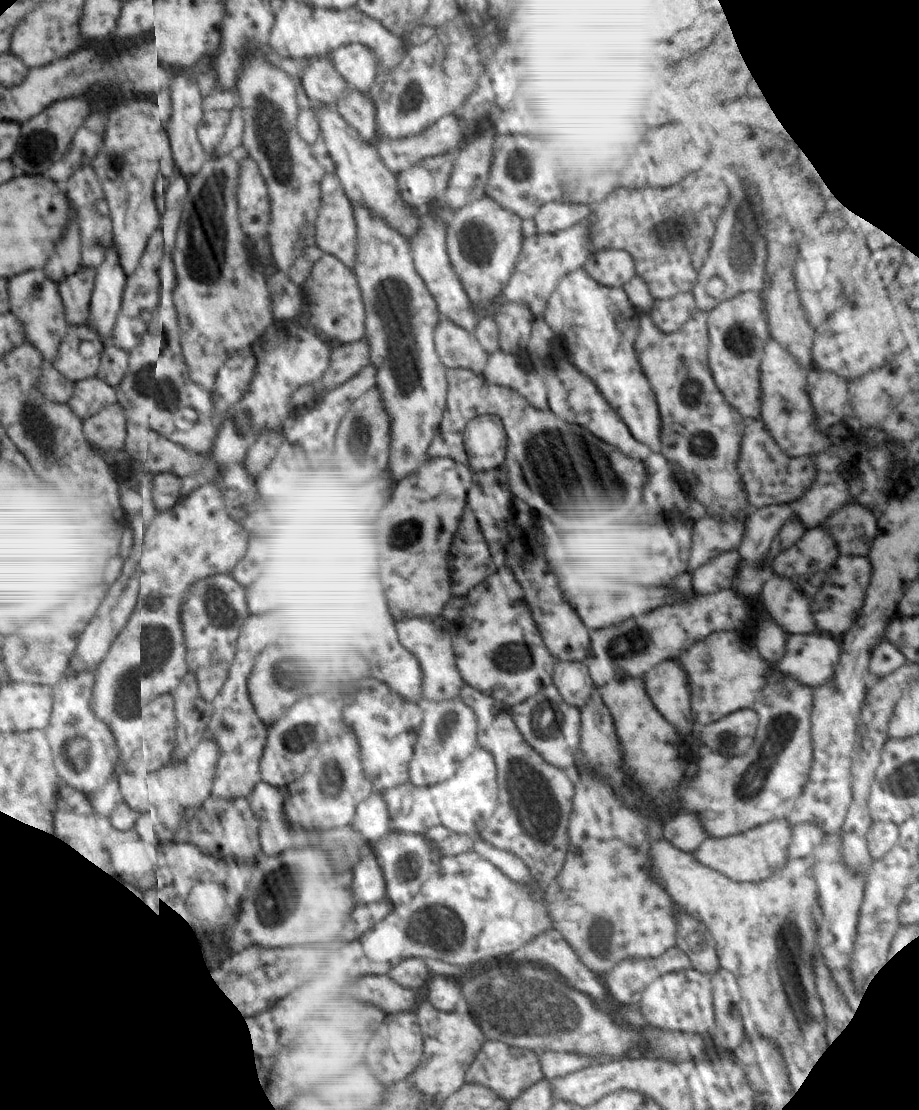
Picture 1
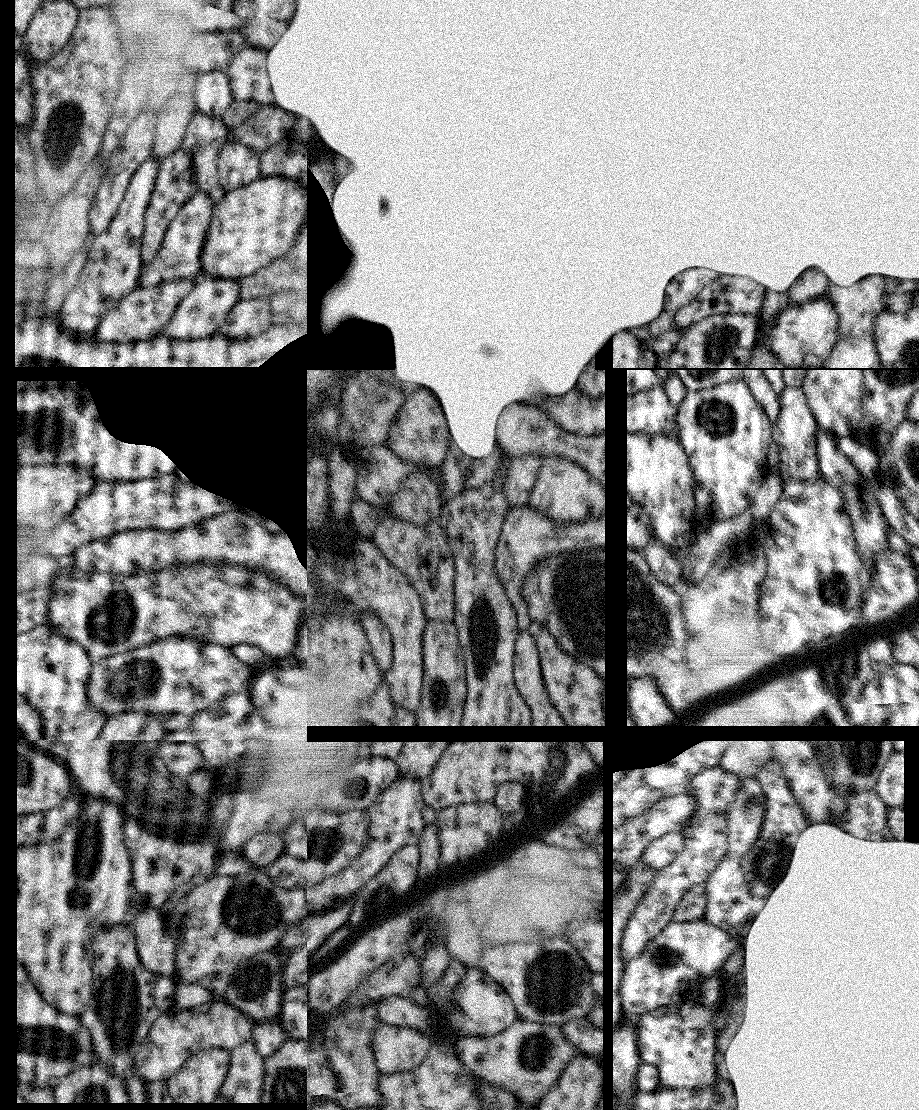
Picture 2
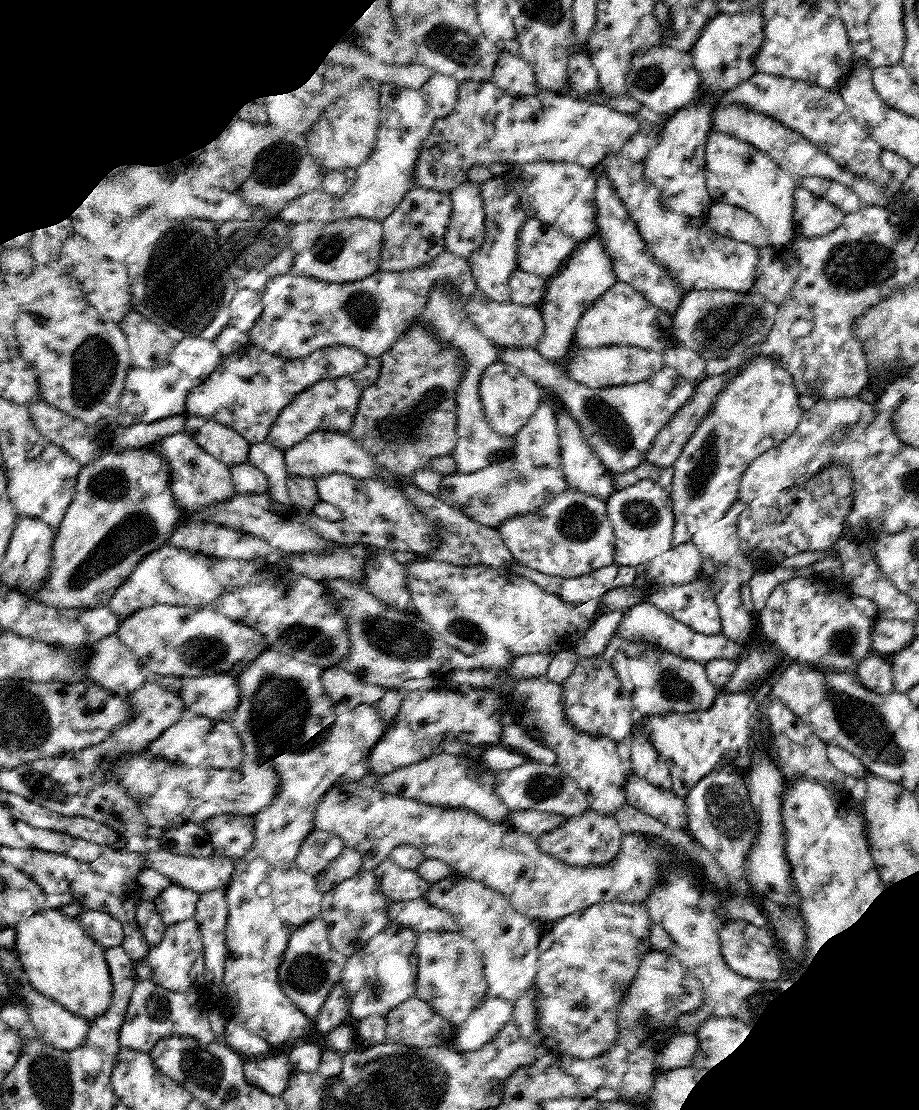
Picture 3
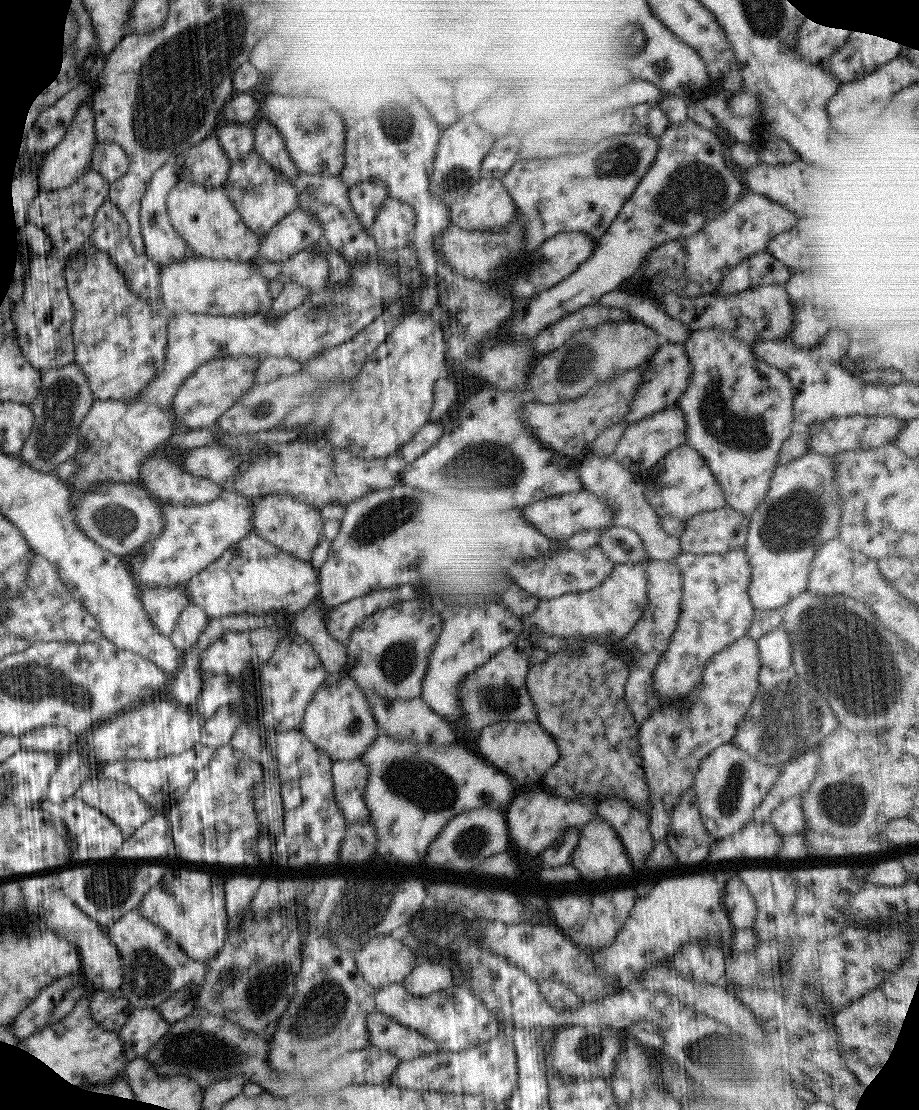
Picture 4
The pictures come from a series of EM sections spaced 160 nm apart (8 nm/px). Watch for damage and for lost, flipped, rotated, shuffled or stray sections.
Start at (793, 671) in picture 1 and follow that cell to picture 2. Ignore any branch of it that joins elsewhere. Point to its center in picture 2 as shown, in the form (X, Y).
(677, 1039)

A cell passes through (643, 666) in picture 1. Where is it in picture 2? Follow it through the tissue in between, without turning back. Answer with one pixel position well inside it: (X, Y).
(652, 410)

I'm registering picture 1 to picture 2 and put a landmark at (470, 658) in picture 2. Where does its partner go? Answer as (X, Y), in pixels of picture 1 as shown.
(718, 397)

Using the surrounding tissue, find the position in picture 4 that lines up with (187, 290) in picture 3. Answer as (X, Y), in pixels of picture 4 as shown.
(831, 632)

